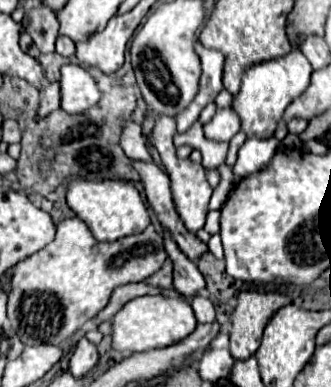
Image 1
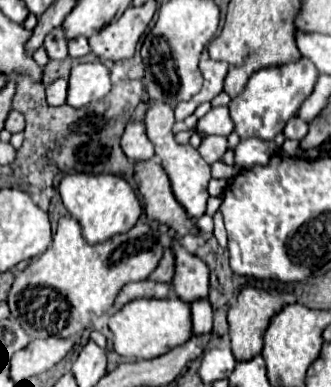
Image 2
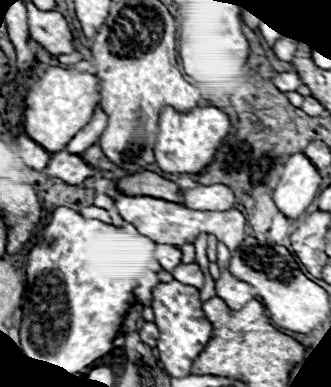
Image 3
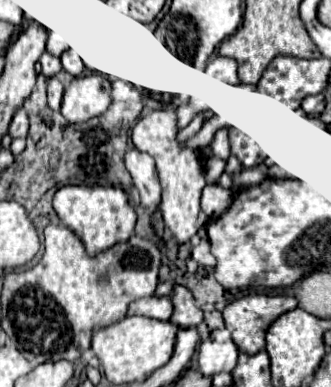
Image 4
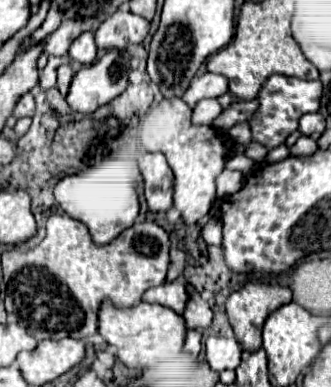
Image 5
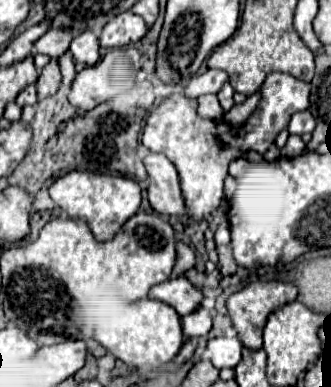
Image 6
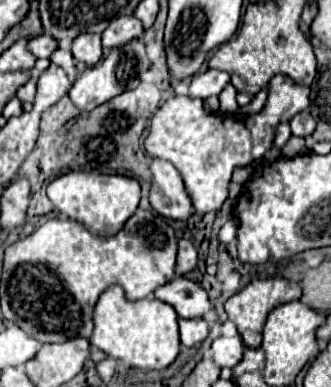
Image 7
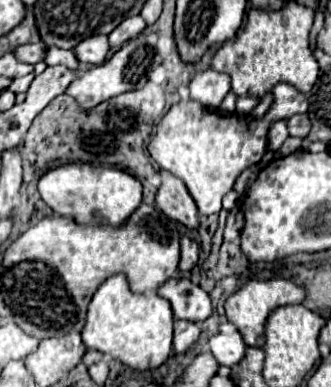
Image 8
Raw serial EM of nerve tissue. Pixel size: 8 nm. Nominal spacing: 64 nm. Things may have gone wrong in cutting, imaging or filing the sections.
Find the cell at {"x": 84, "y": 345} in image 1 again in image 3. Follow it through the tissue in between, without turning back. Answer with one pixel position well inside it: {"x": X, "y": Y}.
{"x": 48, "y": 29}

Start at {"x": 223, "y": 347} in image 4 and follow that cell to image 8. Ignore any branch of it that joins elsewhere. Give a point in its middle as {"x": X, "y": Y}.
{"x": 226, "y": 349}

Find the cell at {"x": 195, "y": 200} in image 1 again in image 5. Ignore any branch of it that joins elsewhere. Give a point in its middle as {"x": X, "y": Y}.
{"x": 197, "y": 153}

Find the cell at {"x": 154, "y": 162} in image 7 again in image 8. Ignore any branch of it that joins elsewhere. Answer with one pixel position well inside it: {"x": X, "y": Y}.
{"x": 174, "y": 201}

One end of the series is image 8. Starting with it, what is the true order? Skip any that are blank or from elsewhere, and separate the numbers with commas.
8, 7, 6, 5, 4, 3, 2, 1

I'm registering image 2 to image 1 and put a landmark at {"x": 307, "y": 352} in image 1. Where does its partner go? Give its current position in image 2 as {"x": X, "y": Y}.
{"x": 316, "y": 348}

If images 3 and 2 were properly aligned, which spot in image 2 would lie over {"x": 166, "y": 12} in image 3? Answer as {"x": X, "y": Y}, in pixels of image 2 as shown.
{"x": 12, "y": 286}

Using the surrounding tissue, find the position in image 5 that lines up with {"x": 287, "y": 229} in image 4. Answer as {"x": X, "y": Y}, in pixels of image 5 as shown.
{"x": 294, "y": 209}

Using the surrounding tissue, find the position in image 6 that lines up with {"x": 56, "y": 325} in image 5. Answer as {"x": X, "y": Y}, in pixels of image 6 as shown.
{"x": 55, "y": 329}

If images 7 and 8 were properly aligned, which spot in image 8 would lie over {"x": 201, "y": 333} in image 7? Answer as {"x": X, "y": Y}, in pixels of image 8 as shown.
{"x": 196, "y": 329}

